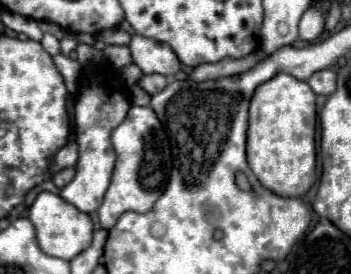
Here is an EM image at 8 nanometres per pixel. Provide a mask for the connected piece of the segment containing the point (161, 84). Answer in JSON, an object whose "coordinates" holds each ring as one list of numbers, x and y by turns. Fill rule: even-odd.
{"coordinates":[[144,75,140,79,140,87,144,91,148,91,150,95,156,95,158,91,162,91,168,85,168,79,164,75]]}

